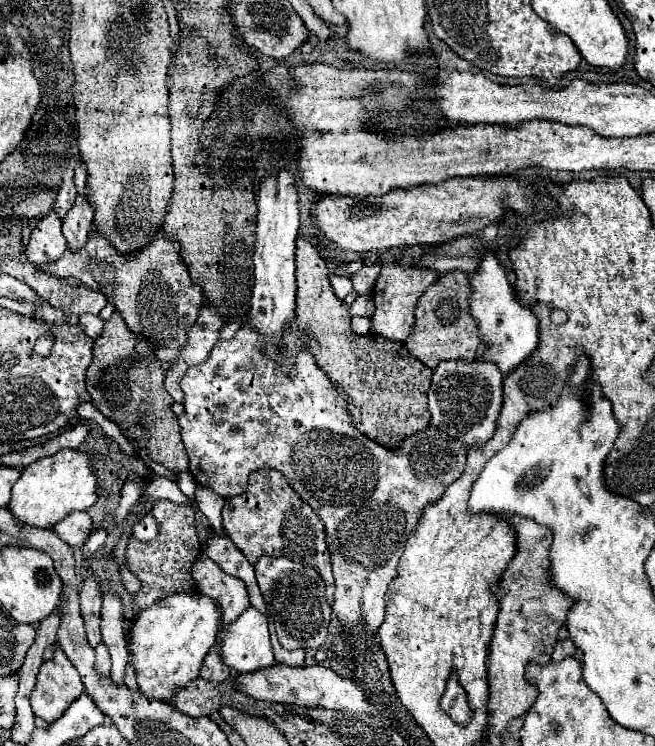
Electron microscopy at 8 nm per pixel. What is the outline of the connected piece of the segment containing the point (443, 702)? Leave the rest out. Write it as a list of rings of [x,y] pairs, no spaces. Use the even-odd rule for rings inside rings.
[[[456,671],[450,673],[450,679],[446,683],[446,691],[440,699],[440,707],[458,725],[468,725],[468,721],[472,721],[472,717],[474,717],[474,711],[468,705],[468,695],[466,695],[464,687],[460,685]]]

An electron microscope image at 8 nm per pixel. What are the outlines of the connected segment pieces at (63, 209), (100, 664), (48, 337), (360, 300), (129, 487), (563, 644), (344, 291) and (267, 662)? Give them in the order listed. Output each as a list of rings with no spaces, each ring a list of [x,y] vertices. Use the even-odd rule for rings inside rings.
[[[66,169],[64,171],[64,179],[62,179],[62,187],[58,191],[58,199],[54,203],[54,213],[64,219],[68,215],[68,211],[72,209],[74,205],[74,199],[76,199],[76,187],[74,187],[74,171],[72,169]]]
[[[102,643],[96,647],[96,671],[102,677],[106,677],[110,673],[110,653],[108,653],[106,645],[102,645]]]
[[[46,333],[46,335],[42,335],[42,337],[36,341],[34,351],[36,351],[38,355],[42,355],[42,357],[48,357],[48,355],[50,355],[50,351],[52,351],[54,341],[56,341],[56,337],[54,337],[52,333]]]
[[[368,294],[358,296],[349,309],[350,317],[364,316],[371,317],[375,311],[373,299]]]
[[[126,483],[124,489],[122,489],[122,501],[120,501],[120,507],[116,509],[114,513],[114,525],[118,525],[118,521],[122,521],[126,517],[126,513],[130,511],[130,507],[136,503],[136,499],[140,497],[140,485],[136,483]]]
[[[570,639],[558,641],[558,645],[556,645],[554,653],[552,653],[552,661],[554,661],[554,663],[560,663],[560,661],[564,661],[566,657],[570,657],[570,655],[574,655],[574,653],[576,653],[576,645],[574,645]]]
[[[330,275],[330,283],[332,283],[332,289],[336,291],[336,297],[338,297],[338,299],[344,299],[344,297],[352,291],[352,281],[350,281],[348,277]]]
[[[248,607],[224,629],[220,649],[224,663],[236,673],[252,673],[276,663],[270,645],[268,619],[256,607]]]

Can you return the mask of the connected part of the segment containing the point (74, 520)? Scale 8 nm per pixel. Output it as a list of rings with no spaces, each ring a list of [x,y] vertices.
[[[74,511],[58,525],[54,525],[56,535],[66,541],[70,547],[82,547],[92,529],[92,519],[86,511]]]

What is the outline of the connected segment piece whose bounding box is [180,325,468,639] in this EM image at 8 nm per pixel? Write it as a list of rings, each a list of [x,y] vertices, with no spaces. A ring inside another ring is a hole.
[[[296,325],[290,329],[290,361],[286,369],[282,369],[282,365],[270,365],[270,361],[258,353],[258,334],[246,326],[230,341],[220,339],[208,359],[190,367],[180,381],[186,405],[186,413],[180,415],[180,427],[190,459],[190,473],[196,483],[210,487],[226,499],[242,495],[248,487],[248,475],[256,469],[270,467],[284,473],[298,497],[320,515],[328,551],[338,559],[332,565],[336,579],[332,611],[340,627],[346,629],[352,639],[364,633],[362,627],[376,633],[386,617],[386,589],[396,577],[396,565],[404,553],[404,545],[418,527],[424,507],[438,501],[446,487],[462,475],[468,449],[458,445],[452,437],[446,437],[446,433],[438,433],[434,427],[410,435],[396,451],[370,441],[354,427],[346,395],[338,393],[338,387],[314,365],[310,353],[302,349],[304,337]],[[292,365],[298,371],[296,379],[288,379]]]

